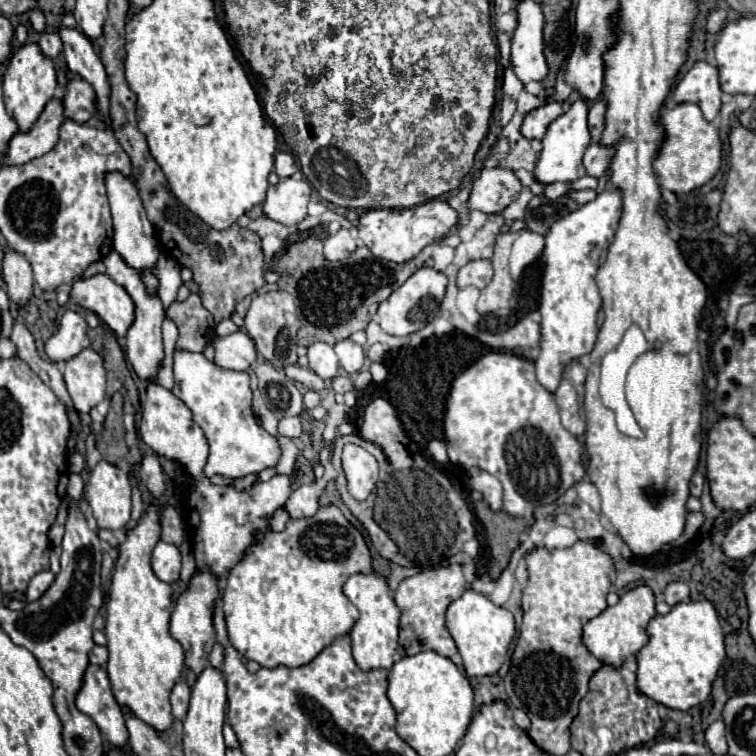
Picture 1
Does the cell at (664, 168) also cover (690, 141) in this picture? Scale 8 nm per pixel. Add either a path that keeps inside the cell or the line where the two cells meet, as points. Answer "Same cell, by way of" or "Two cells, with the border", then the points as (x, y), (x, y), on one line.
Same cell, by way of (666, 153)

